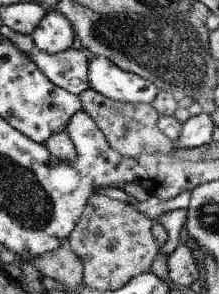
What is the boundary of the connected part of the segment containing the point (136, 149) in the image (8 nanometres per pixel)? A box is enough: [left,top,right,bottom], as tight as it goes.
[78,89,173,158]

